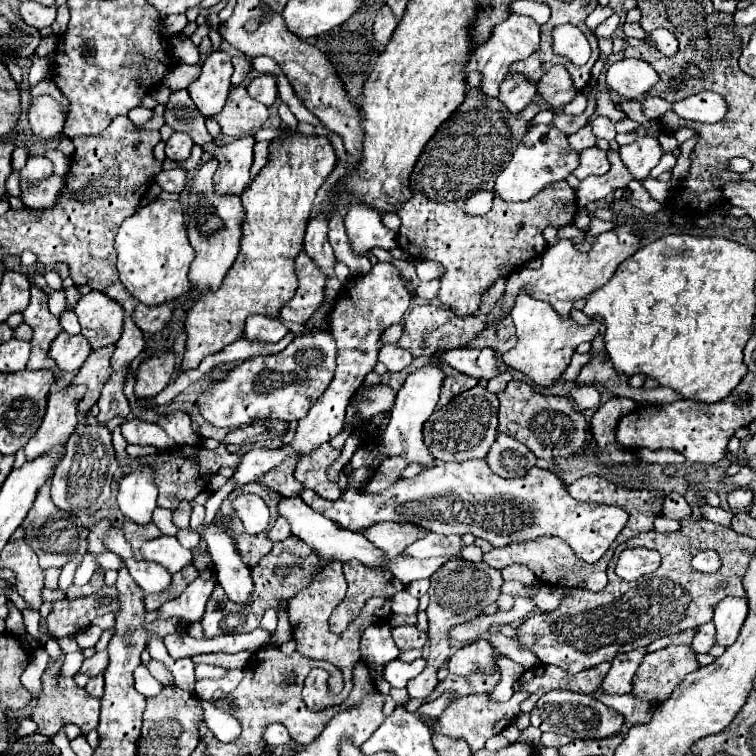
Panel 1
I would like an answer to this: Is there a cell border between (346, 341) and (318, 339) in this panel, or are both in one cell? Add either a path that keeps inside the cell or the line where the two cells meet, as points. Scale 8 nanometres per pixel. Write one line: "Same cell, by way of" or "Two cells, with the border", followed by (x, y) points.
Two cells, with the border (304, 418), (310, 412), (311, 406), (327, 391), (327, 388), (330, 387), (331, 382), (334, 380), (338, 348), (335, 337), (330, 329), (328, 329)

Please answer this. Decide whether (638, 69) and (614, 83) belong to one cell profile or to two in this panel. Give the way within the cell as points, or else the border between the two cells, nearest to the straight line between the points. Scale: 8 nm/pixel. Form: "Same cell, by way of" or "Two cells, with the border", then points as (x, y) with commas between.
Same cell, by way of (626, 73)

